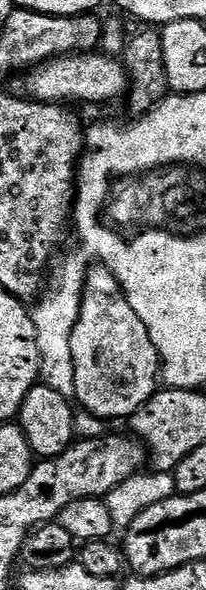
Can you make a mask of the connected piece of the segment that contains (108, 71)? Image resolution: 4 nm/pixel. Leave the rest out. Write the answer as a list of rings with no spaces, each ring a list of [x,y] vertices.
[[[101,52],[87,54],[66,54],[59,58],[50,58],[48,62],[42,62],[40,66],[32,67],[24,75],[21,82],[20,93],[26,99],[34,102],[55,102],[58,104],[77,104],[73,102],[113,102],[116,98],[124,99],[129,89],[129,76],[120,61],[113,58],[104,58]]]

